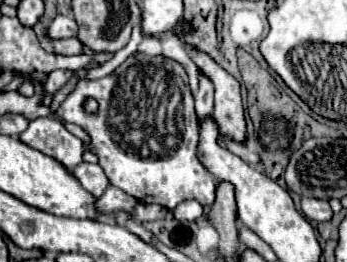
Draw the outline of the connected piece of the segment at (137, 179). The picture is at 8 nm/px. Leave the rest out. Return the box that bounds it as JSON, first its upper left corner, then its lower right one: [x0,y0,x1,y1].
[57,57,213,209]

